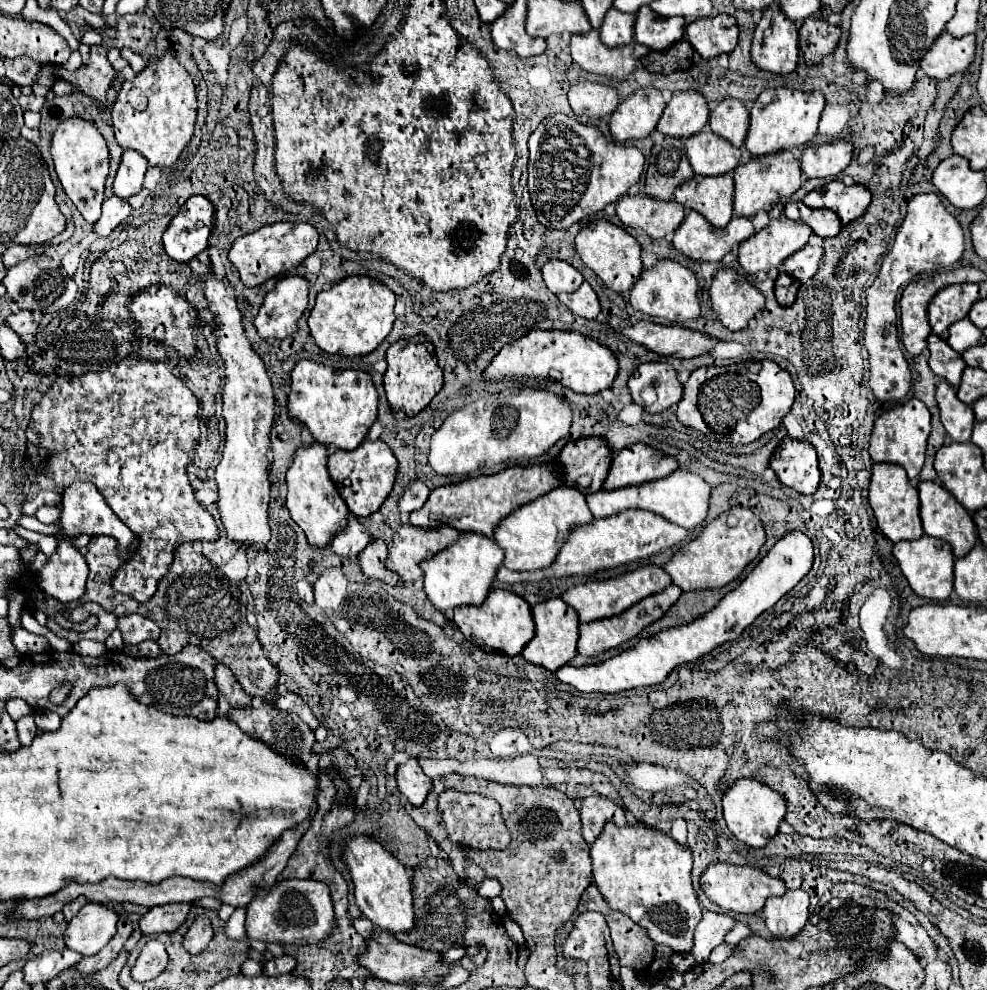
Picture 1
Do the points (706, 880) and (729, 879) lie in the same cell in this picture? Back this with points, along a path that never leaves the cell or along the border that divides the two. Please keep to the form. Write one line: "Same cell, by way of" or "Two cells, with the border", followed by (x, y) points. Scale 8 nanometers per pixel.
Same cell, by way of (717, 877)

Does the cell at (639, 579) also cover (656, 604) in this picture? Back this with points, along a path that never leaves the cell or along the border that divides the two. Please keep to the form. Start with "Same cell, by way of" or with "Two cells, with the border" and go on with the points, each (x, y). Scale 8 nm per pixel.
Two cells, with the border (580, 623), (592, 623), (593, 621), (617, 616), (633, 607), (633, 605), (636, 605), (641, 599), (661, 593), (662, 590), (665, 590), (672, 584)

